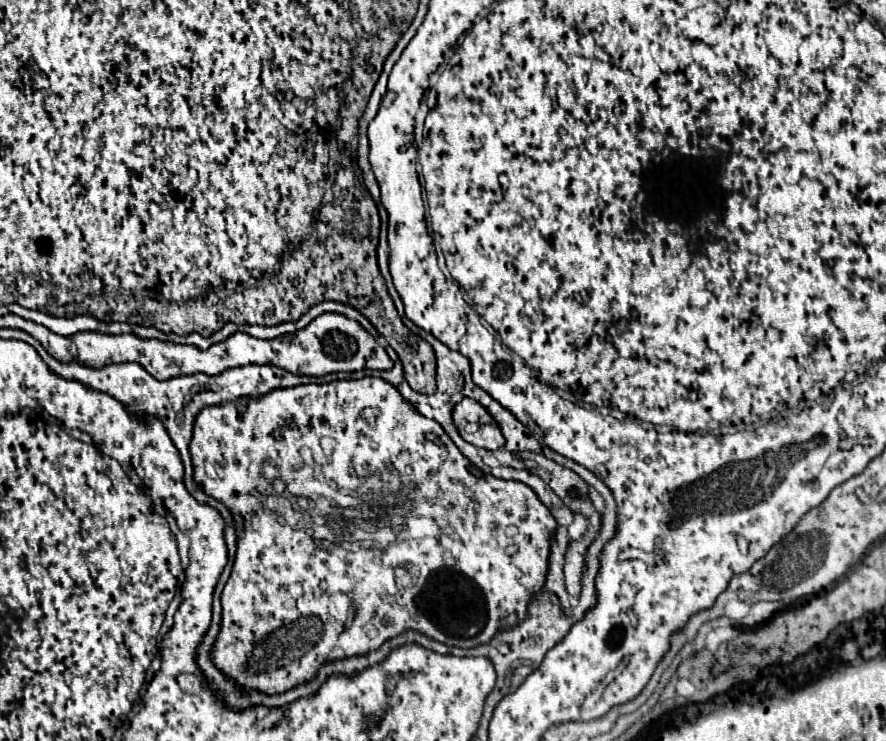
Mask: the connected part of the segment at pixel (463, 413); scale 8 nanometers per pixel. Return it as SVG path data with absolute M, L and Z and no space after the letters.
M465 397L455 405L451 415L459 435L467 443L489 451L501 449L505 445L505 437L501 435L501 429L497 427L495 419L477 401Z

